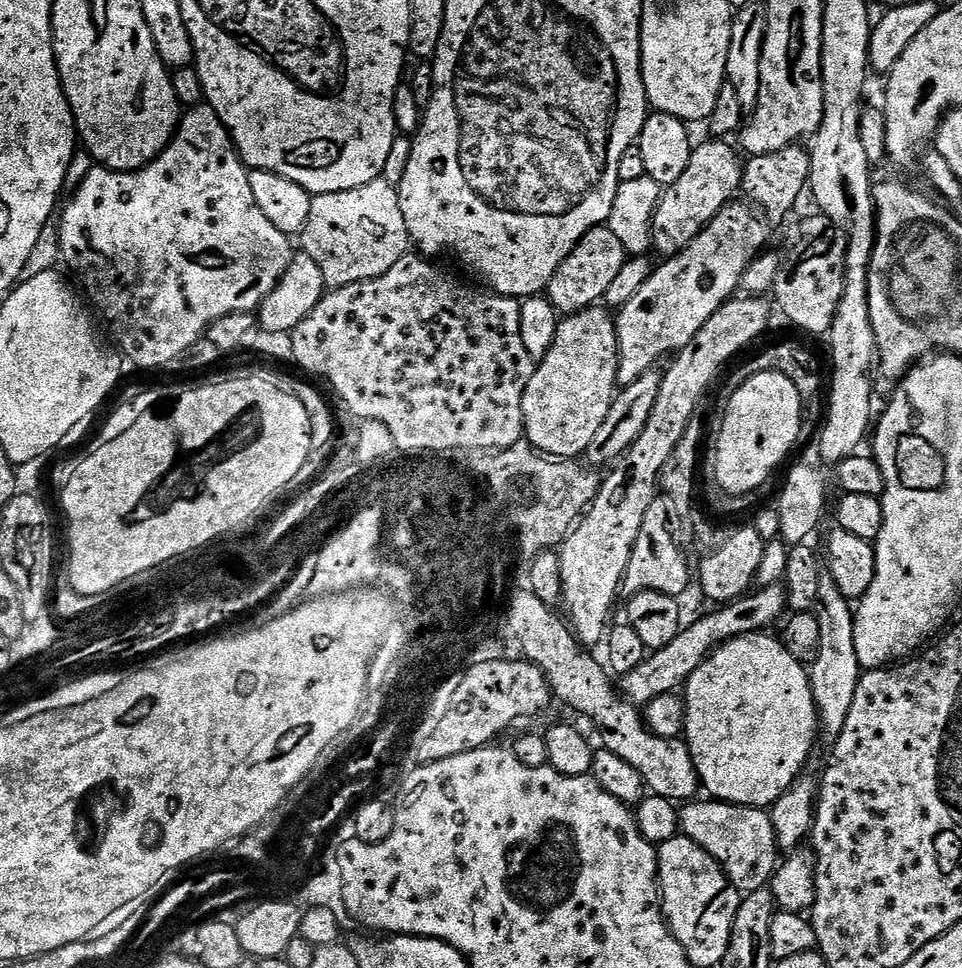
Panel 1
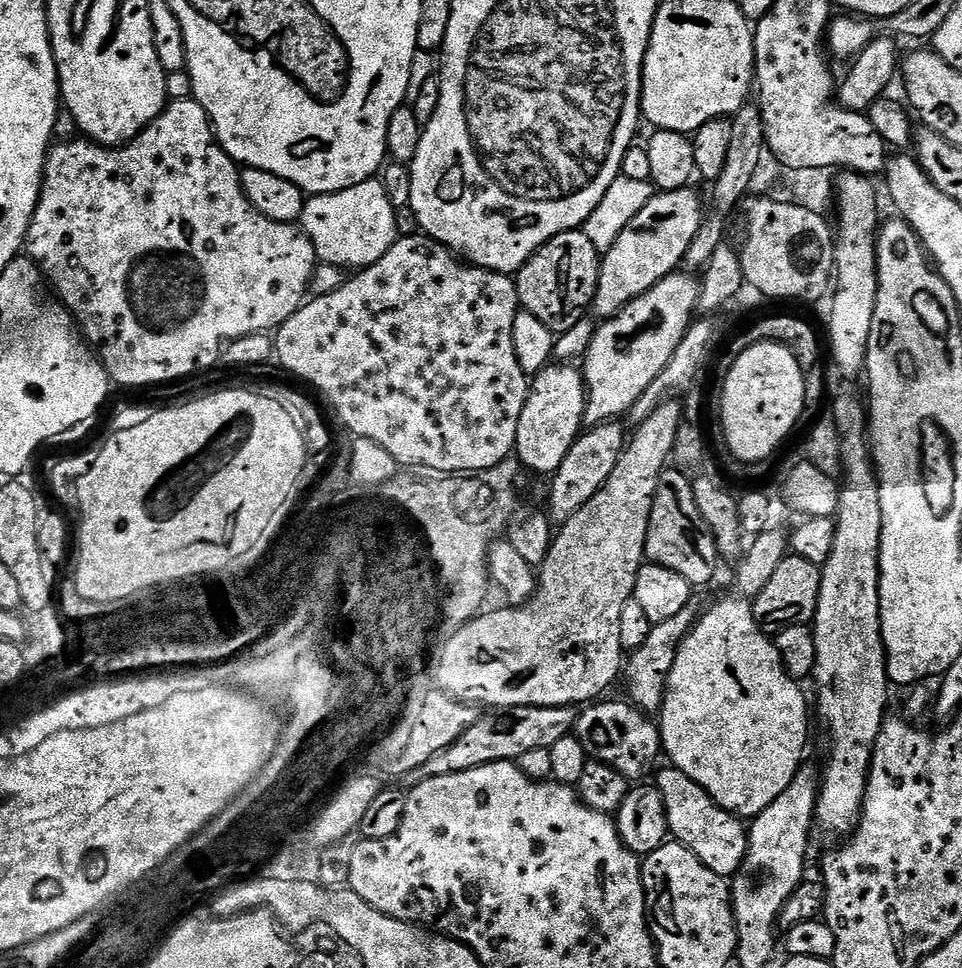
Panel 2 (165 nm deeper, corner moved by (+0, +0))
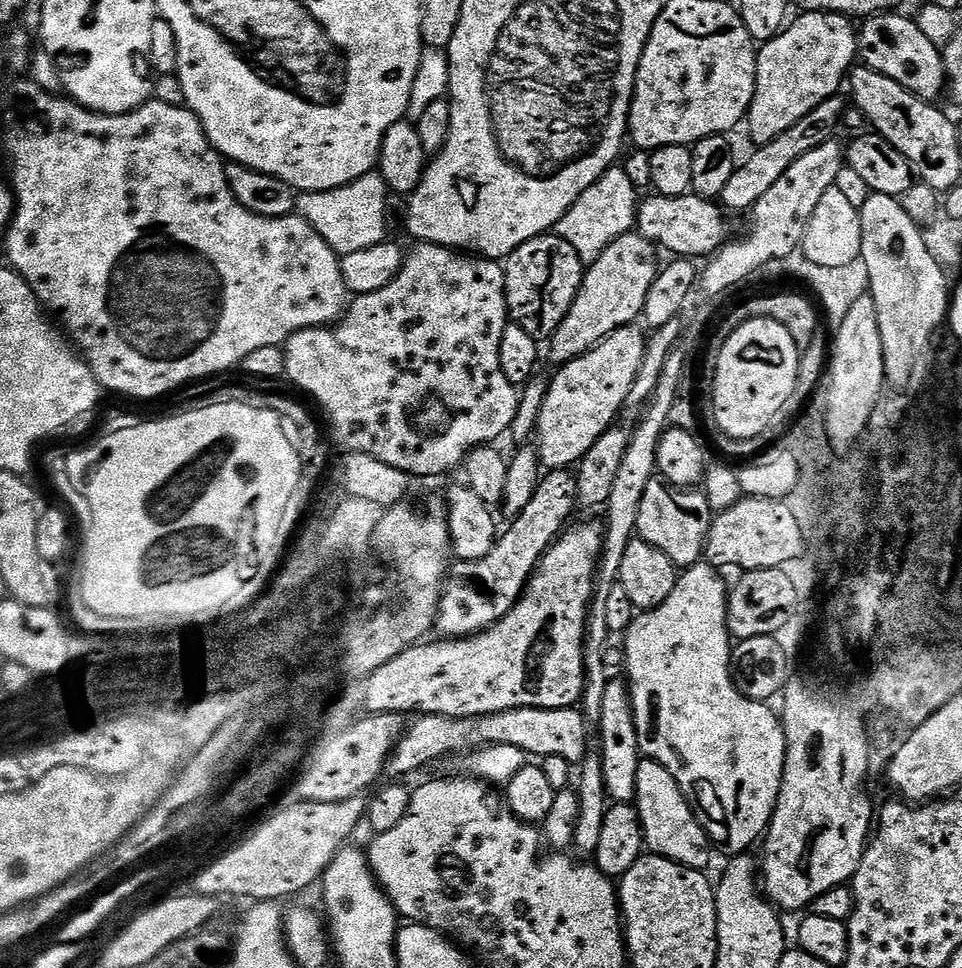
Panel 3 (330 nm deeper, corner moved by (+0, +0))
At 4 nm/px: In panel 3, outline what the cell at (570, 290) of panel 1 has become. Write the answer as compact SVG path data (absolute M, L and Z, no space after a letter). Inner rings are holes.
M555 234L535 236L533 240L518 246L518 250L510 253L503 261L503 266L504 277L506 278L506 306L509 317L515 323L520 324L522 330L526 330L526 334L537 338L553 336L558 330L558 326L562 326L570 306L574 306L574 298L584 281L586 266L582 262L582 258L578 258L578 250L574 250L574 246L570 246L570 242L566 242L562 237Z

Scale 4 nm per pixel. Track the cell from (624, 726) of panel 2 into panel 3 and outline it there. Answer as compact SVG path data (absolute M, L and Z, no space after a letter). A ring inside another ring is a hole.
M579 707L571 708L515 708L489 716L471 716L453 718L452 716L417 715L416 720L407 725L395 750L388 758L387 775L392 778L404 778L451 752L476 750L481 746L509 744L522 750L529 757L545 758L557 756L569 761L572 766L579 765L589 755L588 724ZM588 723L588 724L587 724ZM538 756L538 757L536 757ZM392 775L392 776L391 776Z

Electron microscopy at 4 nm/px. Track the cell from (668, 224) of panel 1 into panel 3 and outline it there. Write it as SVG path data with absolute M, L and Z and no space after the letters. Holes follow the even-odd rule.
M633 230L610 242L610 246L602 250L599 258L587 265L584 281L574 298L574 306L570 306L562 326L558 326L558 330L550 337L553 365L569 364L571 360L576 360L590 351L595 344L601 344L612 332L629 327L633 322L641 319L646 306L646 294L650 294L650 288L662 268L661 262L656 261L656 252L658 253L657 245L651 244L646 237L640 235L639 231Z

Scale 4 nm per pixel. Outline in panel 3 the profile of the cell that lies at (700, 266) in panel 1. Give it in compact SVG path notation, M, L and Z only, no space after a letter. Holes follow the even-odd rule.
M636 326L620 328L609 334L601 344L595 344L586 354L571 360L569 364L559 365L557 372L560 373L556 378L553 377L548 385L548 393L542 404L534 435L540 462L545 469L568 470L579 465L590 446L594 446L594 442L602 438L604 431L617 423L616 415L625 411L624 403L630 394L630 388L634 386L634 380L638 378L645 345L646 336L640 333Z

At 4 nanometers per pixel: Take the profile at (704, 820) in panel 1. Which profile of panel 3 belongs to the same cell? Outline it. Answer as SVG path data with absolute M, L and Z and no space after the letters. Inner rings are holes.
M641 759L636 783L634 807L644 828L644 843L649 853L665 856L687 868L707 869L712 860L713 845L678 782L656 760Z

